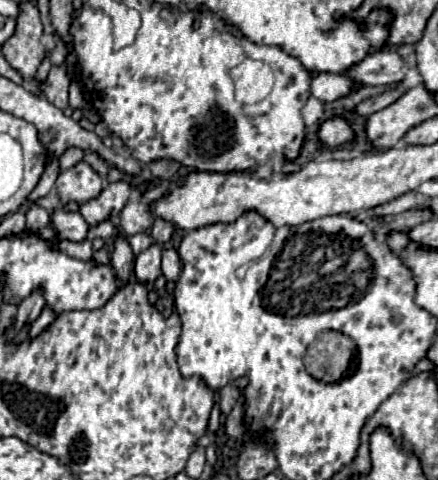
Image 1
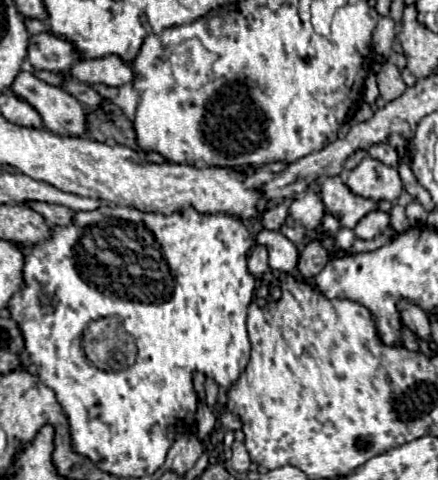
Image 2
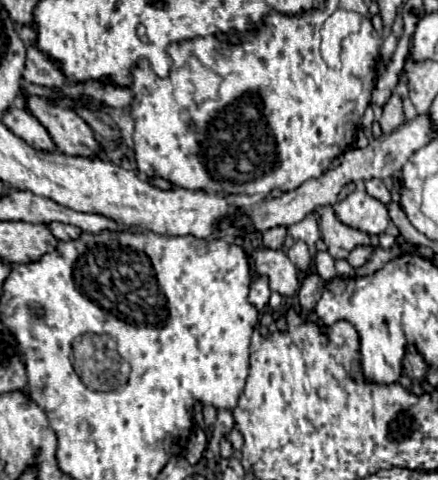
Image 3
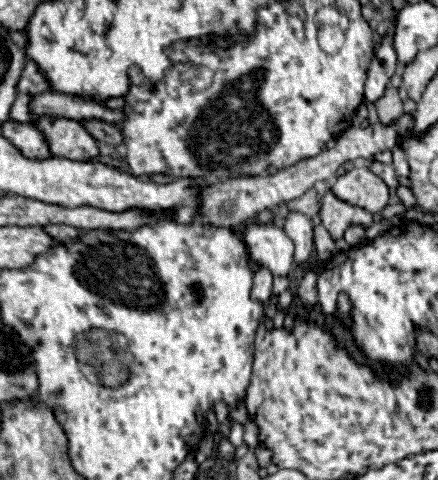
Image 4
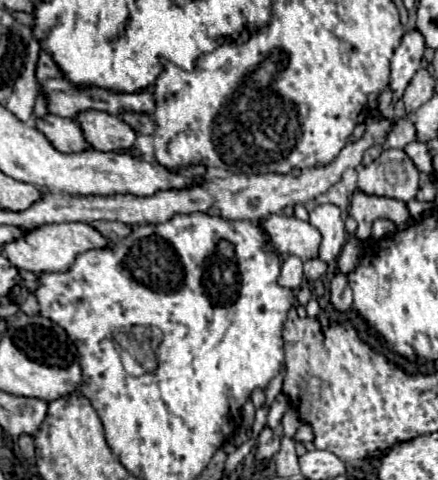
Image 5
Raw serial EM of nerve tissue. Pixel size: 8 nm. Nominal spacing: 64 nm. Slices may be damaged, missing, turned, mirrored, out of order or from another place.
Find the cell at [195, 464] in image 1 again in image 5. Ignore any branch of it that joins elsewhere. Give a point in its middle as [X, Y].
[287, 464]

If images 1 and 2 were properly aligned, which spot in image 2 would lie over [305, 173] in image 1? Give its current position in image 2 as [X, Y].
[135, 160]

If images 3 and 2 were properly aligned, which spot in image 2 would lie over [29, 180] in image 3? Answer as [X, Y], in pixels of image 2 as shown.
[23, 164]

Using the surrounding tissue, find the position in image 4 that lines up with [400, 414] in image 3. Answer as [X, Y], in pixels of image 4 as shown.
[420, 387]

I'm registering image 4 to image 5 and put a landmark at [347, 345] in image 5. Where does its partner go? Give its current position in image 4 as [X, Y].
[315, 362]

